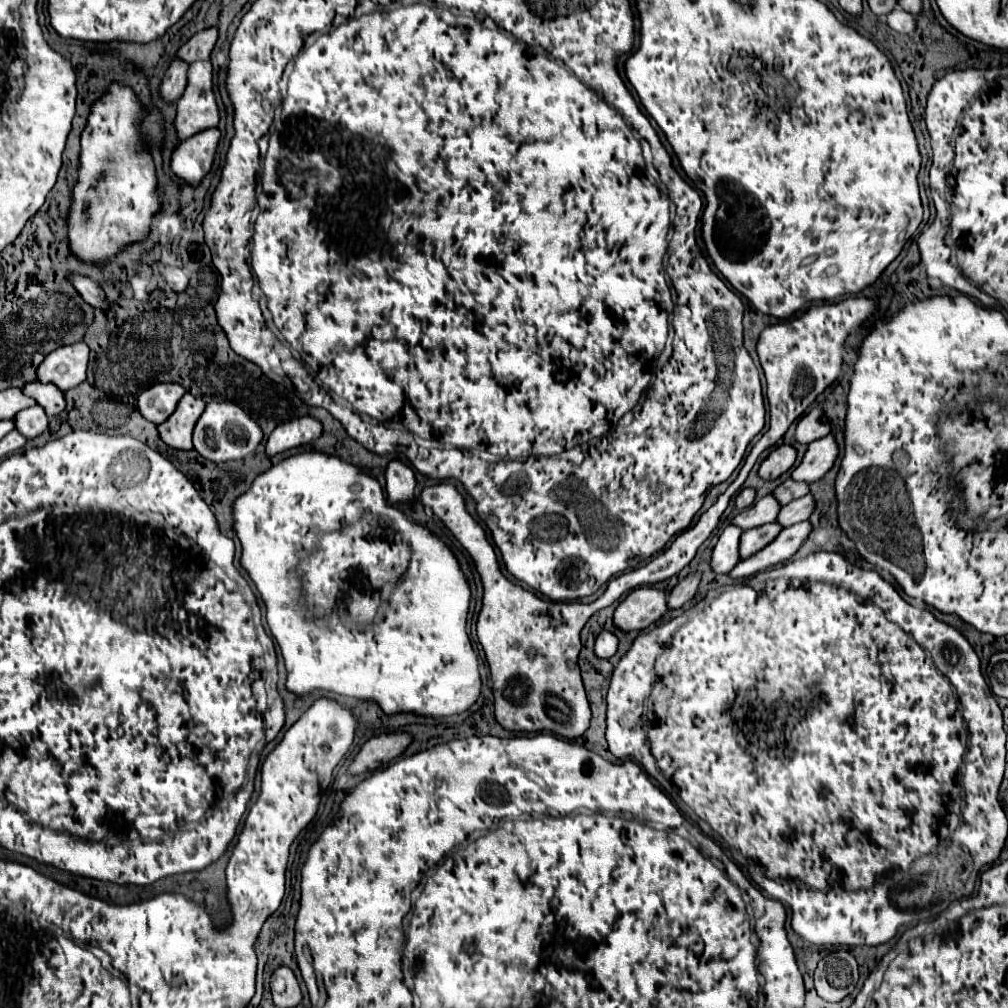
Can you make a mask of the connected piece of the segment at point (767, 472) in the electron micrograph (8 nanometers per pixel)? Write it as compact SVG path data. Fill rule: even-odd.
M780 445L776 447L760 465L758 475L766 481L778 479L782 473L786 473L796 461L796 449L790 445Z

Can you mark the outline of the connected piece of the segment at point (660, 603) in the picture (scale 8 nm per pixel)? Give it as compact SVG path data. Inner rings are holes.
M638 587L614 611L614 627L620 631L642 631L666 613L666 593L654 587Z

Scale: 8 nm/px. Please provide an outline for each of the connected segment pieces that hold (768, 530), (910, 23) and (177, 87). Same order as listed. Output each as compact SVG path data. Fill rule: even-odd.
M770 523L758 529L748 529L746 533L740 535L740 559L748 559L750 555L758 553L764 545L768 545L770 541L774 541L774 537L782 531L782 527L778 527L778 523Z
M896 7L896 9L886 17L886 25L888 25L890 29L898 31L898 33L910 35L910 33L914 33L914 29L916 29L916 19L914 19L910 13L906 13L906 11L902 11L902 9Z
M172 61L170 69L164 73L162 85L160 85L160 97L166 103L176 103L186 87L186 73L188 65L184 61Z

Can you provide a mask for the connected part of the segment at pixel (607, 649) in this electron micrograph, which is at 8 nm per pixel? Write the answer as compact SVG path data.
M602 631L596 639L596 647L594 647L594 653L596 657L600 659L610 659L618 649L618 639L614 637L614 633L608 633L608 631Z

